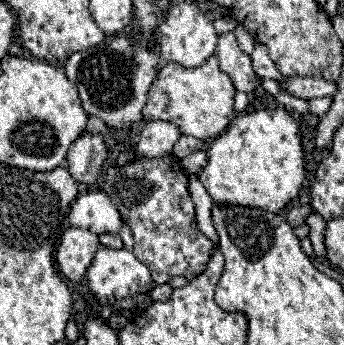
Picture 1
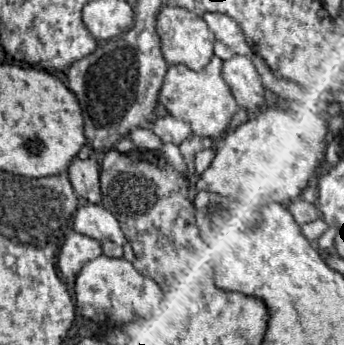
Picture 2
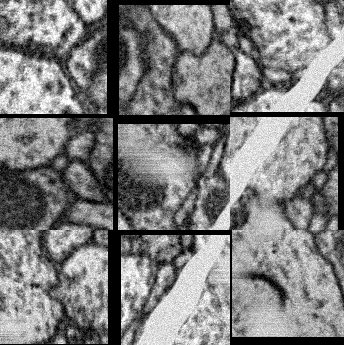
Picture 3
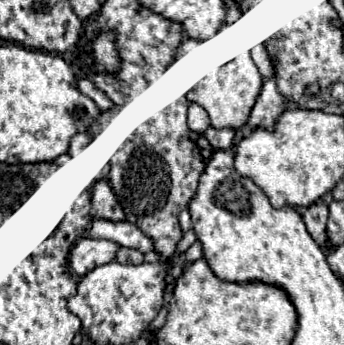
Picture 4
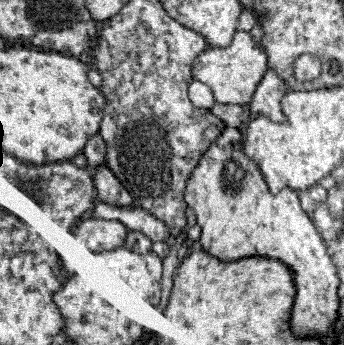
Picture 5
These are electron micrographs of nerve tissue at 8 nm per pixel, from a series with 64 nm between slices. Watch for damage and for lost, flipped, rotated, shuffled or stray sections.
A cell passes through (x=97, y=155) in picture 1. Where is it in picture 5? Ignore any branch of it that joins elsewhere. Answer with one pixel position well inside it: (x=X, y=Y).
(x=108, y=188)

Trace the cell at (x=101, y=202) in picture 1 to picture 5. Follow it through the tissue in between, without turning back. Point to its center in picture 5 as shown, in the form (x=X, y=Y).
(x=136, y=219)

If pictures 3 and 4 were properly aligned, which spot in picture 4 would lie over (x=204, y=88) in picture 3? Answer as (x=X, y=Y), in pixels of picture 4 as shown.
(x=217, y=99)

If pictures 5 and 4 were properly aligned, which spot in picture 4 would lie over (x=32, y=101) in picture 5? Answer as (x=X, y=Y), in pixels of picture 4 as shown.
(x=15, y=107)

